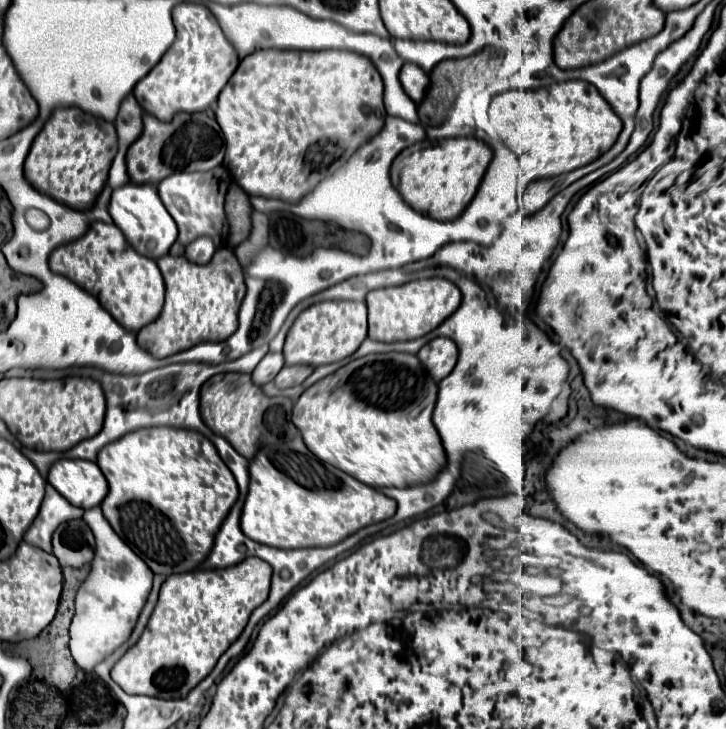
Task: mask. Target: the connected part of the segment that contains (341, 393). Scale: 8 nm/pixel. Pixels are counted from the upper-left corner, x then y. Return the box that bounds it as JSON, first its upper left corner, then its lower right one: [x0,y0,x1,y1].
[291,352,445,488]

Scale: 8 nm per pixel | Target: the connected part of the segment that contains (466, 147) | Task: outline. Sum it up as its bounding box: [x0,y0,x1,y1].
[391,136,491,220]

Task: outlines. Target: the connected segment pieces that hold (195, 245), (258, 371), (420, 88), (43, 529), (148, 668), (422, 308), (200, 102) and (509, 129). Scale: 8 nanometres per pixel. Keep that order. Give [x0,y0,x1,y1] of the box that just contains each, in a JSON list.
[[185,238,215,264],[253,354,283,386],[399,64,429,104],[25,484,83,552],[111,556,271,700],[367,278,461,342],[133,2,239,122],[489,80,623,198]]

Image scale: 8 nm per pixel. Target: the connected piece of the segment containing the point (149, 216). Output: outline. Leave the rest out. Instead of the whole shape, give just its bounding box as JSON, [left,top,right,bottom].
[109,182,177,260]

